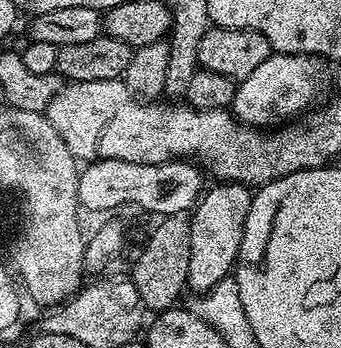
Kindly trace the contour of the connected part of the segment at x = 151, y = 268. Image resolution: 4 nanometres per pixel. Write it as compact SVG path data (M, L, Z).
M168 216L160 219L158 223L152 230L143 253L136 258L135 269L129 272L129 279L136 286L142 307L147 310L152 308L152 313L155 314L180 303L179 295L187 288L191 241L191 226L183 216Z

